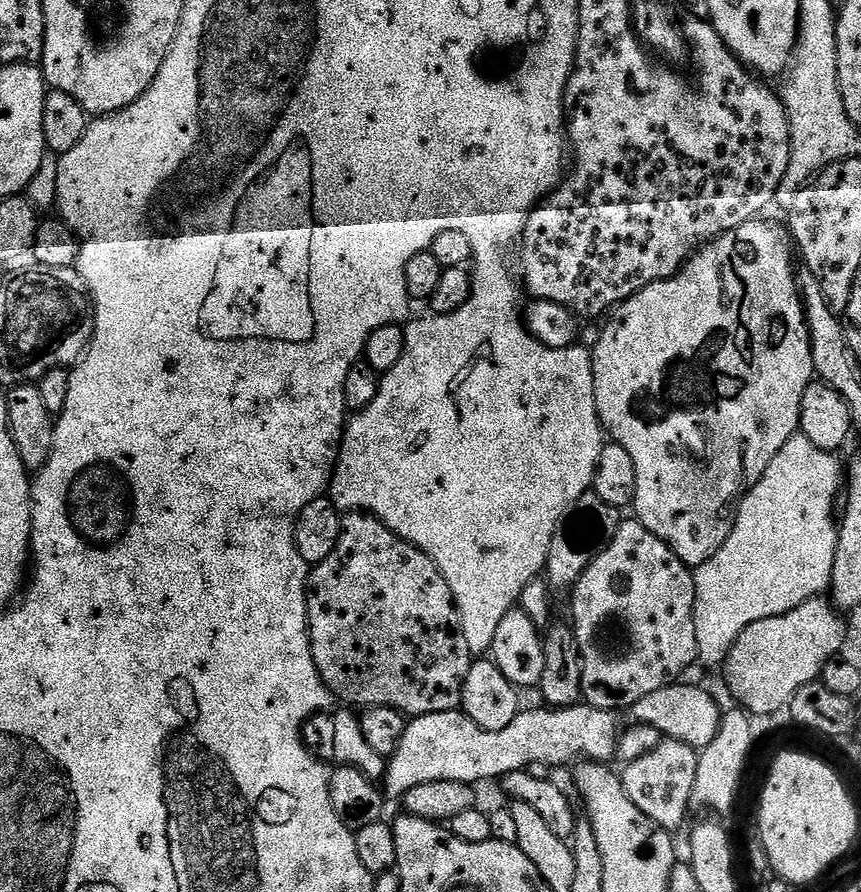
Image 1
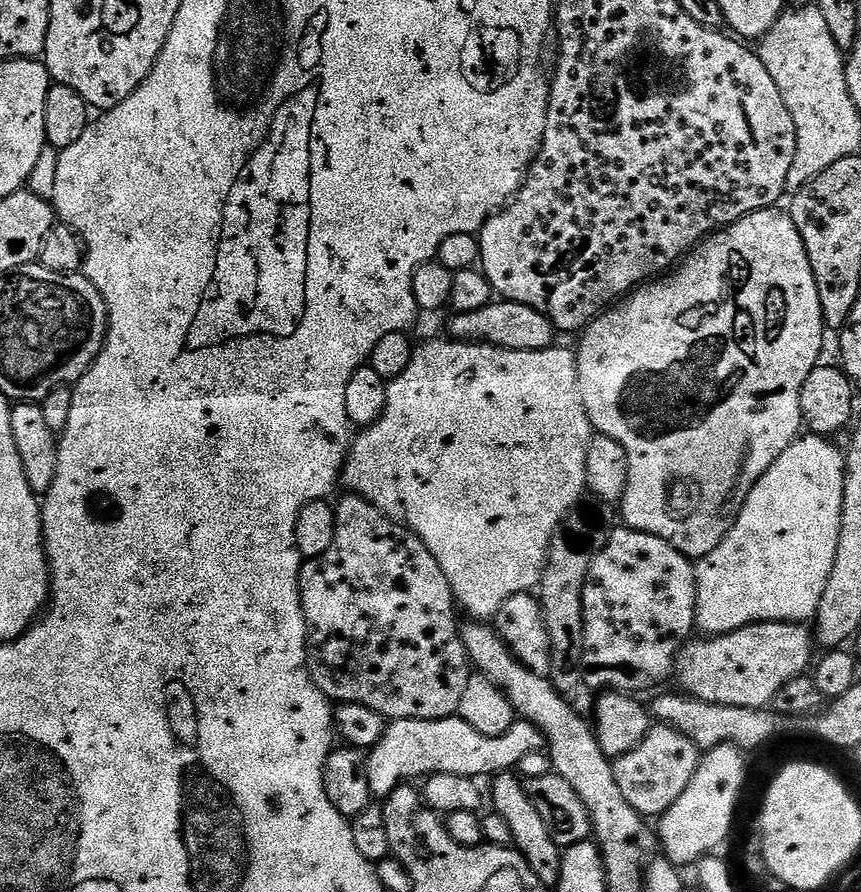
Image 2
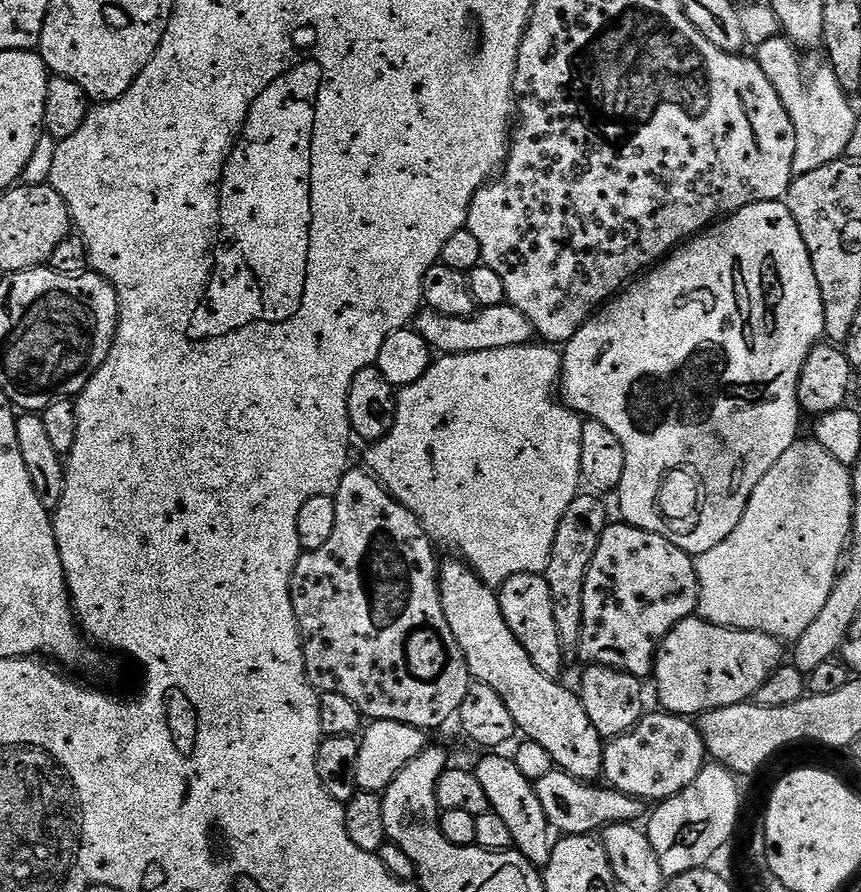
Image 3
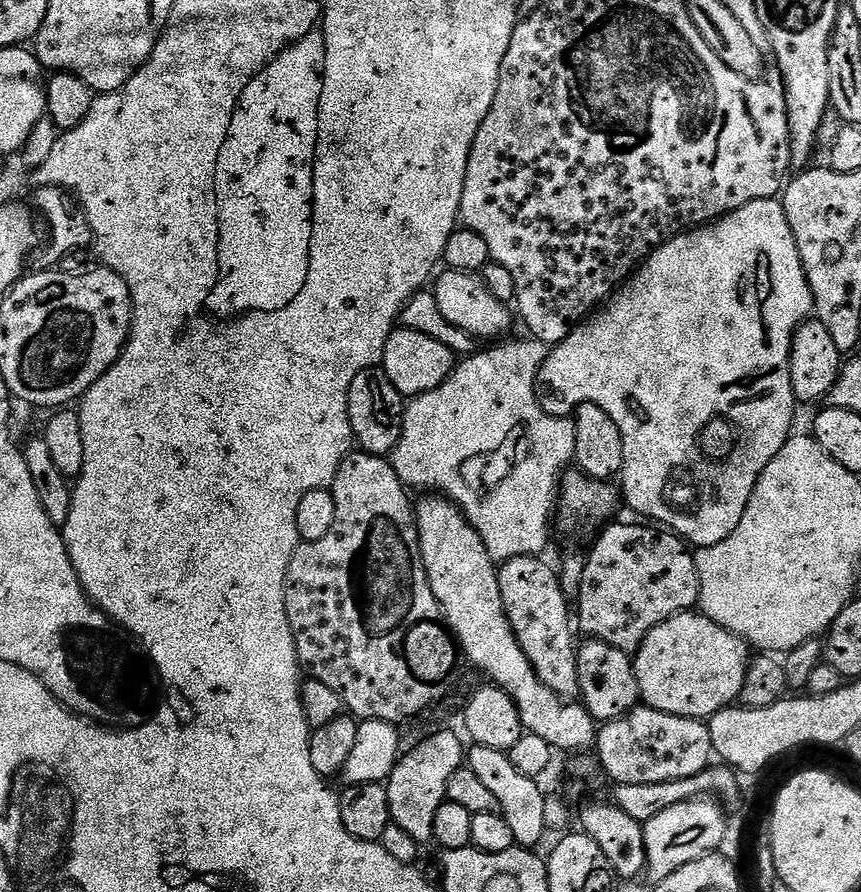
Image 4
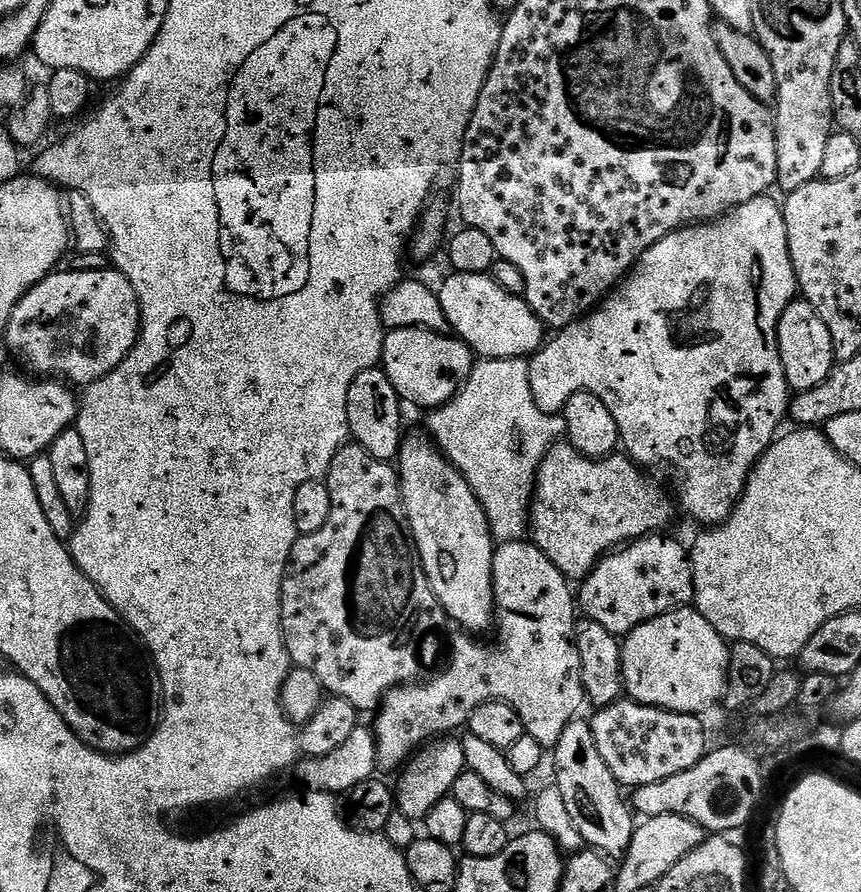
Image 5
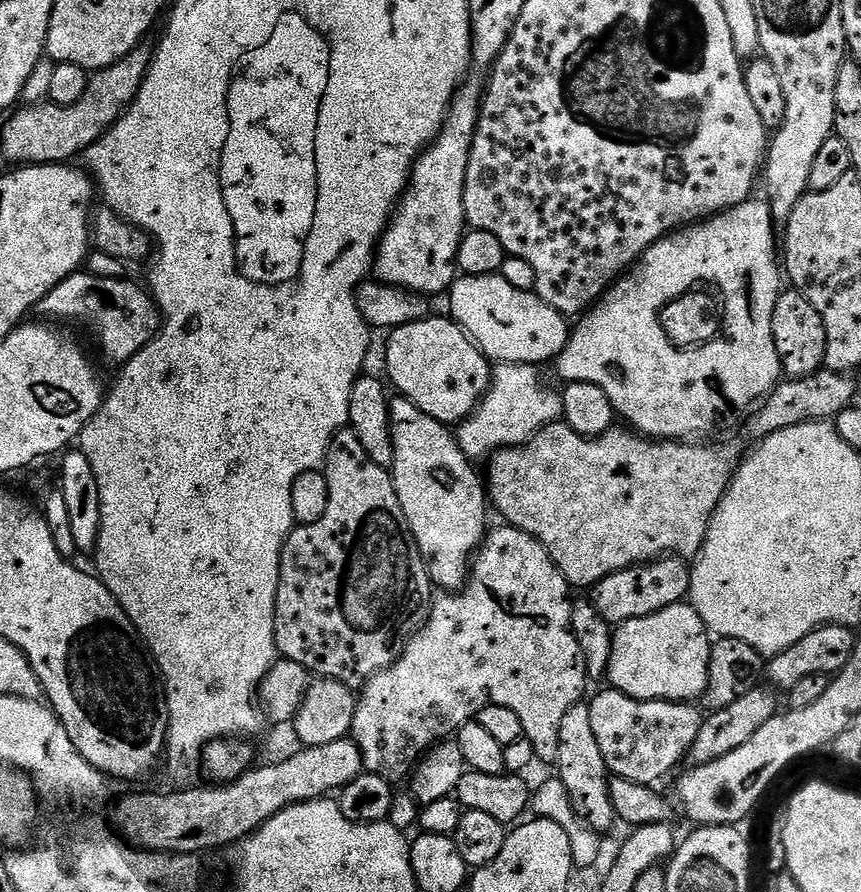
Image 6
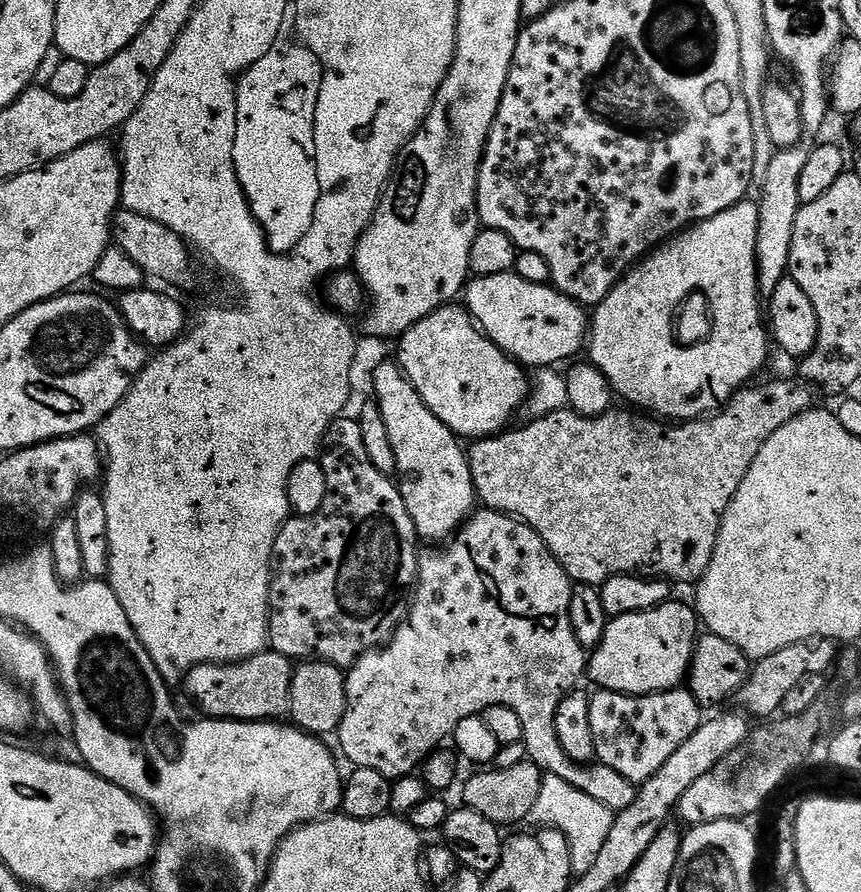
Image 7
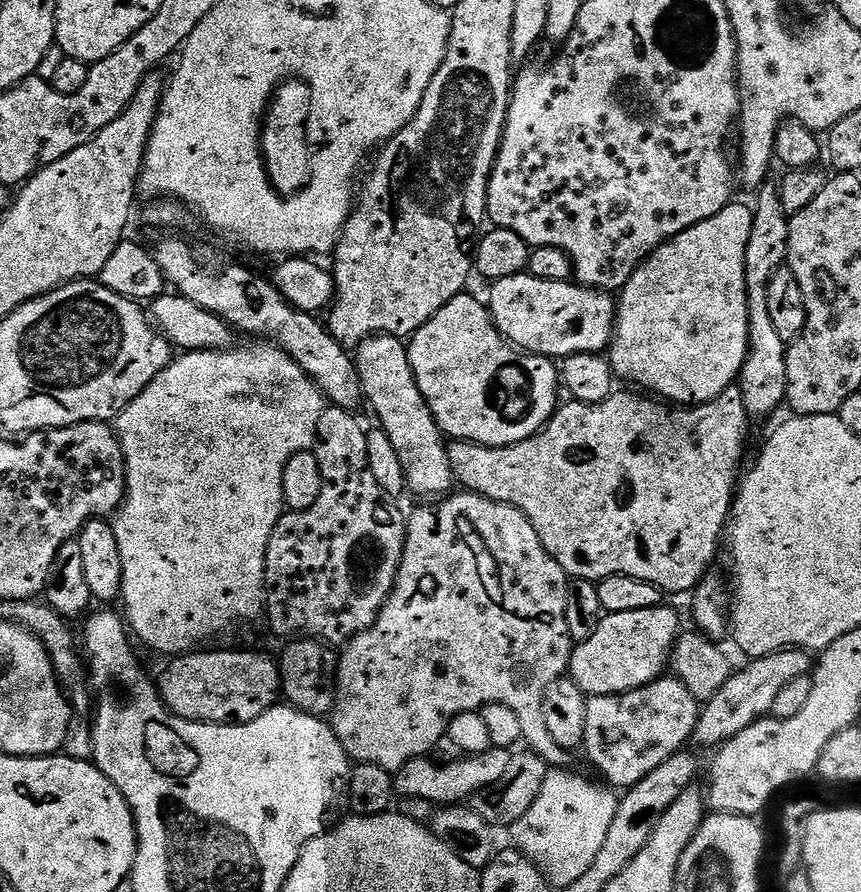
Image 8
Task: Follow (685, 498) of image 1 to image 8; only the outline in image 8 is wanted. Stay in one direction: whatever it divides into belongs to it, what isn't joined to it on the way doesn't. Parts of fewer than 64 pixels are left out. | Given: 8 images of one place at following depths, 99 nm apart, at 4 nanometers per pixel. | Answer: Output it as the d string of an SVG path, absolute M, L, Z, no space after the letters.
M733 202L728 204L714 218L706 218L706 222L698 222L698 226L690 226L682 234L678 234L673 240L668 240L648 255L634 270L632 277L627 280L624 287L619 289L618 303L616 306L616 331L612 333L610 345L610 359L612 370L617 377L629 380L637 389L651 394L664 402L671 402L676 406L691 406L705 404L726 389L733 387L739 381L740 371L746 362L748 353L748 303L746 302L746 242L750 242L750 226L752 225L752 208L749 205Z

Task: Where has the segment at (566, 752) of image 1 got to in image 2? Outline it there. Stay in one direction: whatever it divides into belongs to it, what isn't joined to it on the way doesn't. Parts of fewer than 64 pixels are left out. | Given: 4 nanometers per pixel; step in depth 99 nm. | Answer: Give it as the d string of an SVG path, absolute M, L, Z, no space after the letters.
M459 715L447 716L441 720L393 720L387 725L382 738L367 753L366 778L370 778L370 790L373 797L386 798L395 788L405 782L416 782L421 778L438 774L462 774L473 778L491 778L501 772L513 771L531 752L545 747L544 736L529 720L517 719L515 724L498 738L490 738L486 734L478 734L470 722L461 720Z

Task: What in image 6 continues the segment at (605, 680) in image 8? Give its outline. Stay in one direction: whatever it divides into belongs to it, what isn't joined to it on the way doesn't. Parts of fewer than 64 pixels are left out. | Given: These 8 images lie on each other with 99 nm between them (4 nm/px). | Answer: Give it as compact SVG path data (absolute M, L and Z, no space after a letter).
M688 602L666 606L666 610L646 614L646 618L630 618L630 622L615 625L612 633L607 683L612 683L609 685L615 691L635 700L699 701L703 697L710 678L710 654L713 643L713 637L702 622L702 618Z

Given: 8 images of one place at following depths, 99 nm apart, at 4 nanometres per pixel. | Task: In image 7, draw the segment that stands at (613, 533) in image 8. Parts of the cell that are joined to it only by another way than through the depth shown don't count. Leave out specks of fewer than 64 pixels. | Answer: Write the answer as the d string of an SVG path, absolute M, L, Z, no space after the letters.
M795 379L772 380L769 384L757 383L755 386L739 388L732 395L731 400L719 411L699 420L685 420L671 424L661 422L656 418L649 418L644 414L637 414L632 410L627 410L628 412L613 410L601 416L583 416L577 412L565 410L529 419L529 424L525 428L513 427L511 430L505 430L494 436L477 439L473 443L476 445L473 448L469 447L467 453L470 474L476 487L479 503L485 509L493 512L505 512L507 516L514 516L524 524L529 524L538 534L538 538L542 538L542 542L550 550L553 558L564 567L569 580L576 584L599 586L608 581L611 576L651 574L653 577L663 578L669 582L681 580L682 583L690 583L689 585L691 585L693 582L699 581L704 571L710 566L710 558L714 554L714 546L718 542L718 530L722 526L722 518L726 514L734 494L738 494L738 486L742 486L742 478L746 478L746 470L750 470L758 450L762 450L762 446L770 438L770 434L774 434L774 430L786 426L786 422L798 418L798 414L807 412L813 407L813 385L803 379Z

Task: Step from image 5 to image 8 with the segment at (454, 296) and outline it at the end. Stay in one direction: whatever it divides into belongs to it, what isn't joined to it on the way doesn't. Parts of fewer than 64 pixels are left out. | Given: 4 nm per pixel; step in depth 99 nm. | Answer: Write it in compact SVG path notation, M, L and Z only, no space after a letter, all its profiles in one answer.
M527 274L511 276L495 281L491 285L492 297L486 303L491 311L496 328L511 340L517 348L525 352L537 352L540 356L563 358L583 352L603 353L612 343L612 333L616 331L617 301L613 293L599 288L586 288L583 284L569 282L546 282Z

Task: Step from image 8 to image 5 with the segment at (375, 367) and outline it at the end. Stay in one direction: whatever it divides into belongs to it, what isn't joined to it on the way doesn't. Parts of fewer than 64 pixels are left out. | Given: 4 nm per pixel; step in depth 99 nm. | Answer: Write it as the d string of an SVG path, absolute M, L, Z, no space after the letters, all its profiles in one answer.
M405 435L398 457L398 475L400 478L400 496L404 499L404 513L408 519L408 528L412 531L412 540L416 543L416 552L424 567L426 578L444 607L449 621L453 625L461 624L468 634L480 634L494 624L496 602L492 599L492 553L494 537L488 525L487 514L479 504L462 473L443 456L438 447L427 435Z

